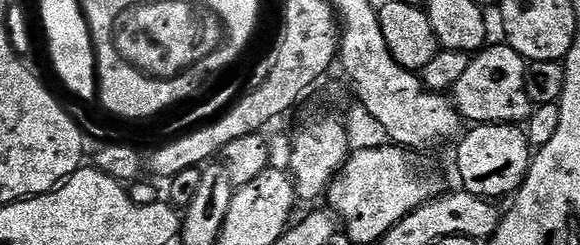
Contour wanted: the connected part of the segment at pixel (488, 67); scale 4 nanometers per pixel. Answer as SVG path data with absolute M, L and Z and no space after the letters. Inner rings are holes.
M508 45L493 46L486 46L484 51L478 51L470 58L467 73L459 77L459 81L452 89L452 101L459 109L462 120L469 122L470 119L470 124L473 125L524 124L535 106L527 97L527 88L523 85L527 61Z

